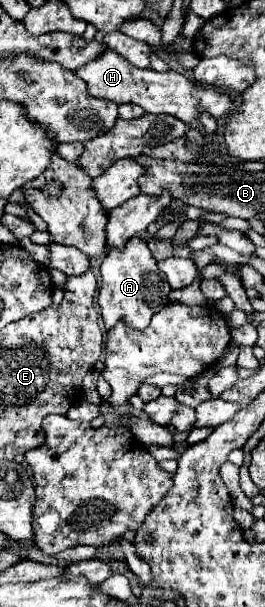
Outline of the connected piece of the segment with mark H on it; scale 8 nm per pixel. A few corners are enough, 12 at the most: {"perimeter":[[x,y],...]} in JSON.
{"perimeter":[[111,49],[77,75],[93,97],[185,123],[231,115],[225,91]]}

